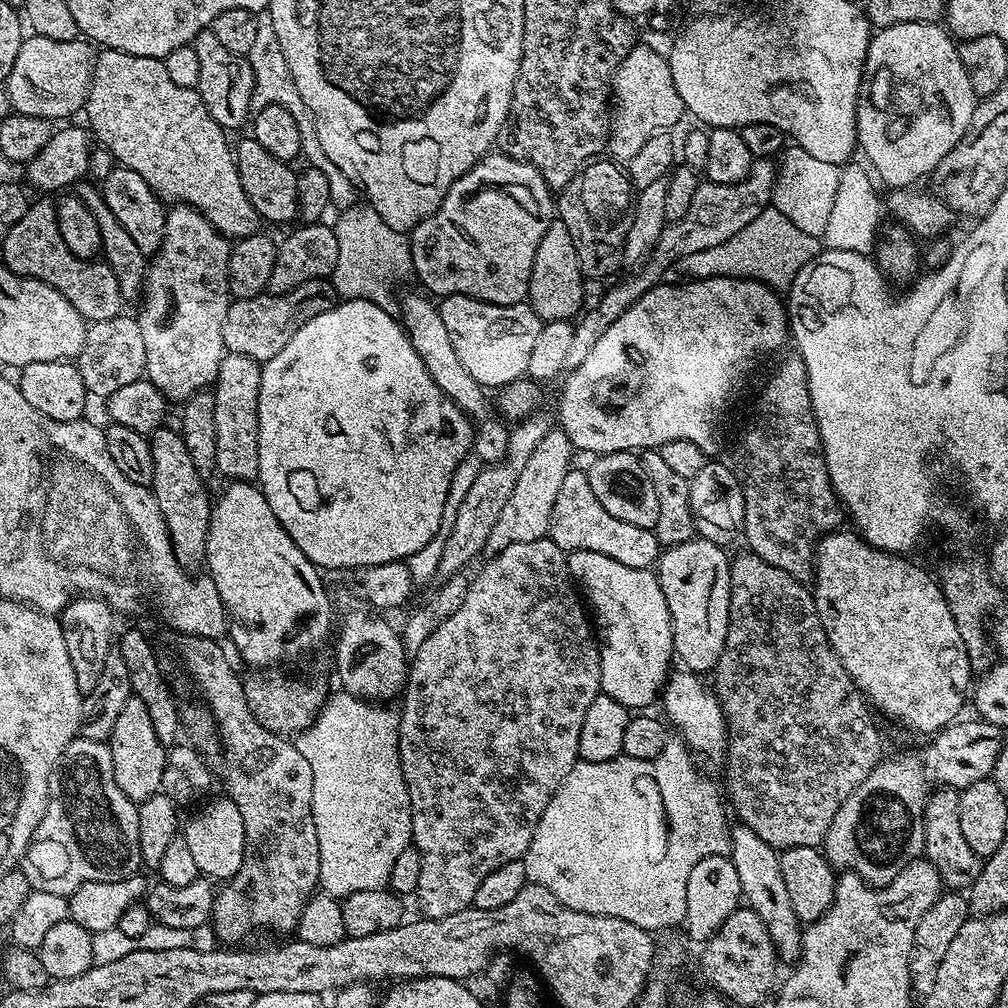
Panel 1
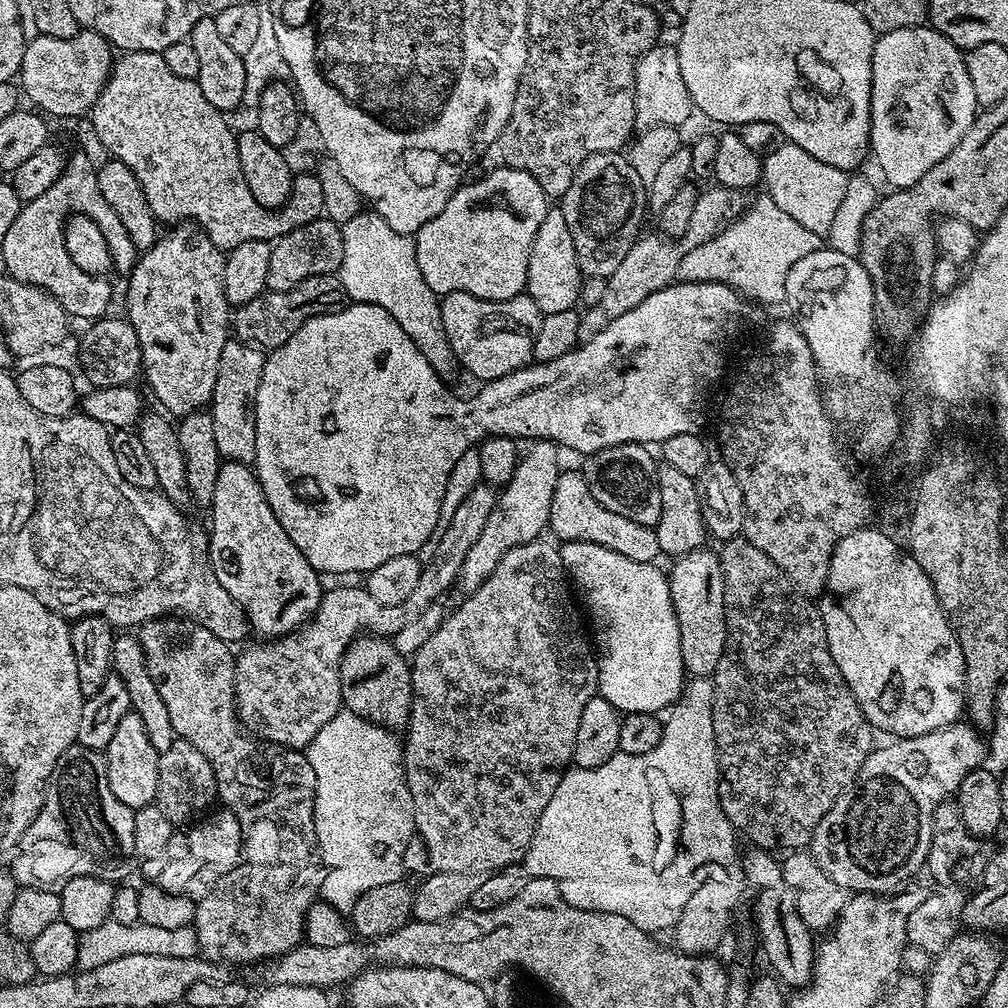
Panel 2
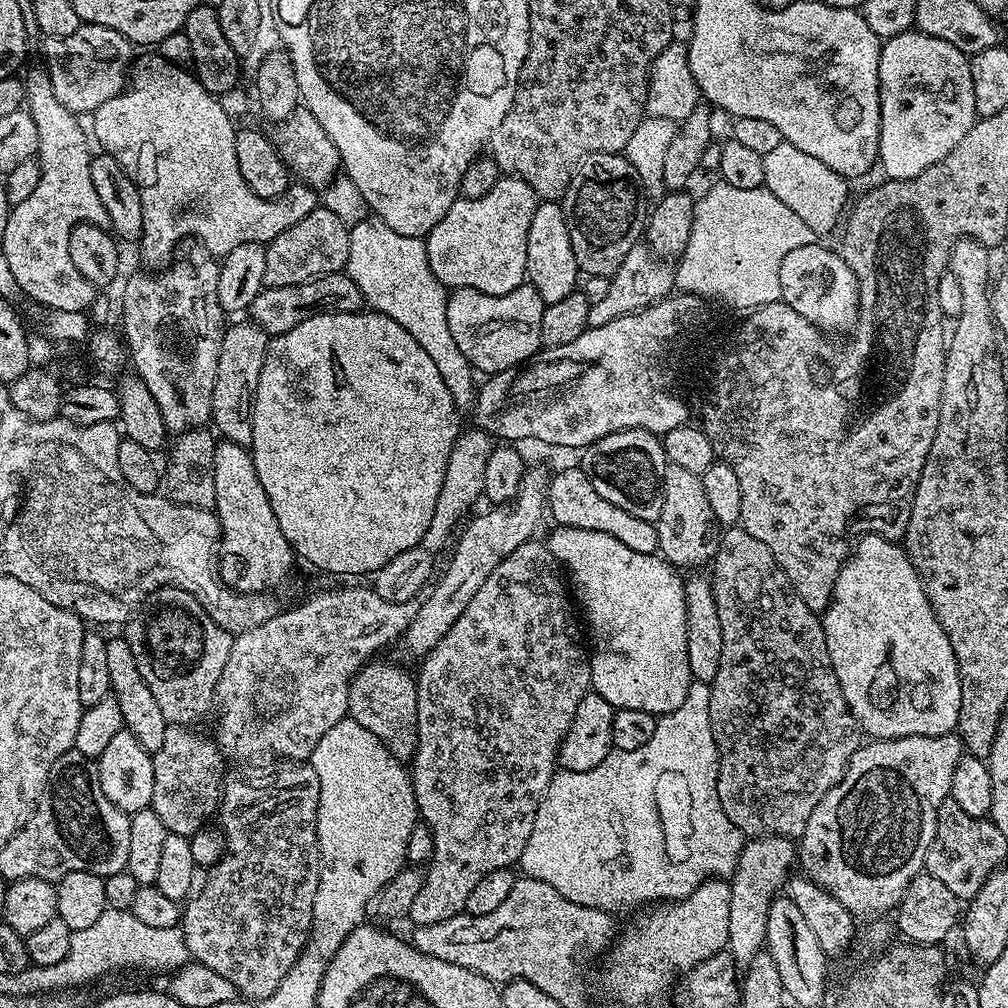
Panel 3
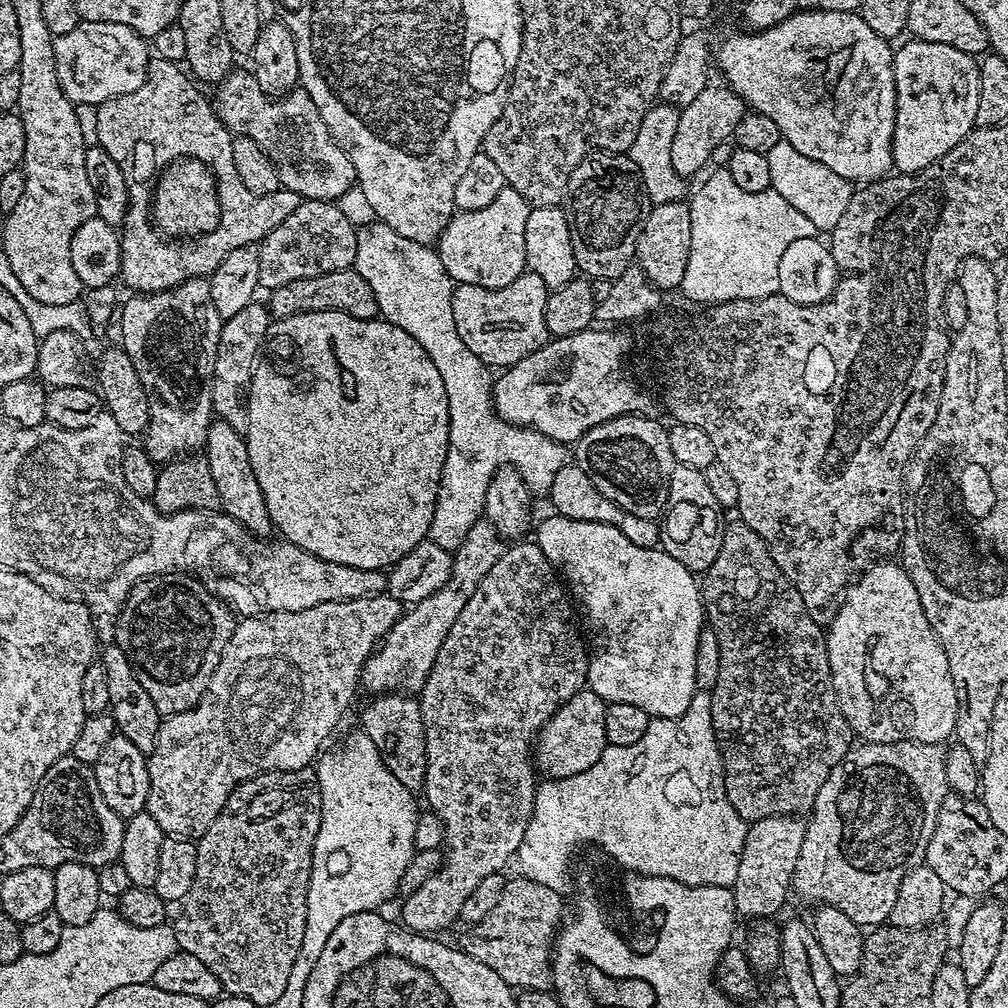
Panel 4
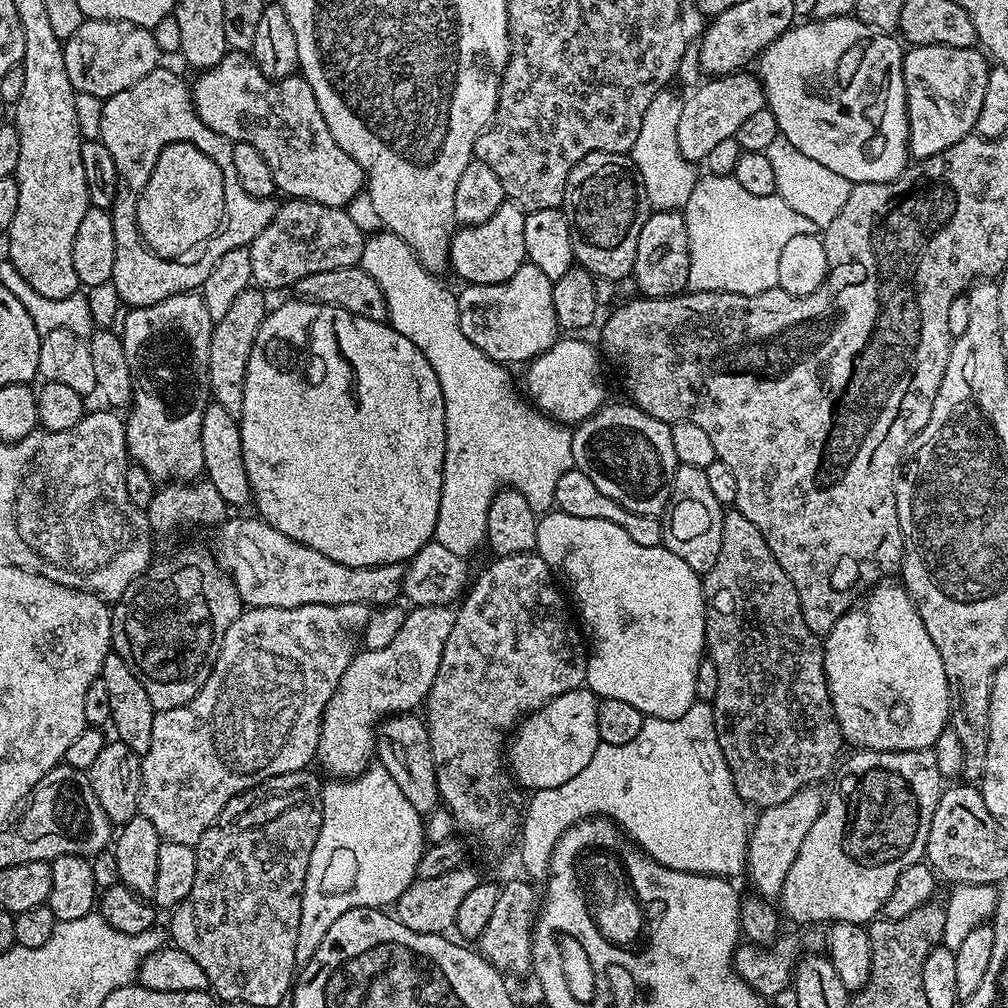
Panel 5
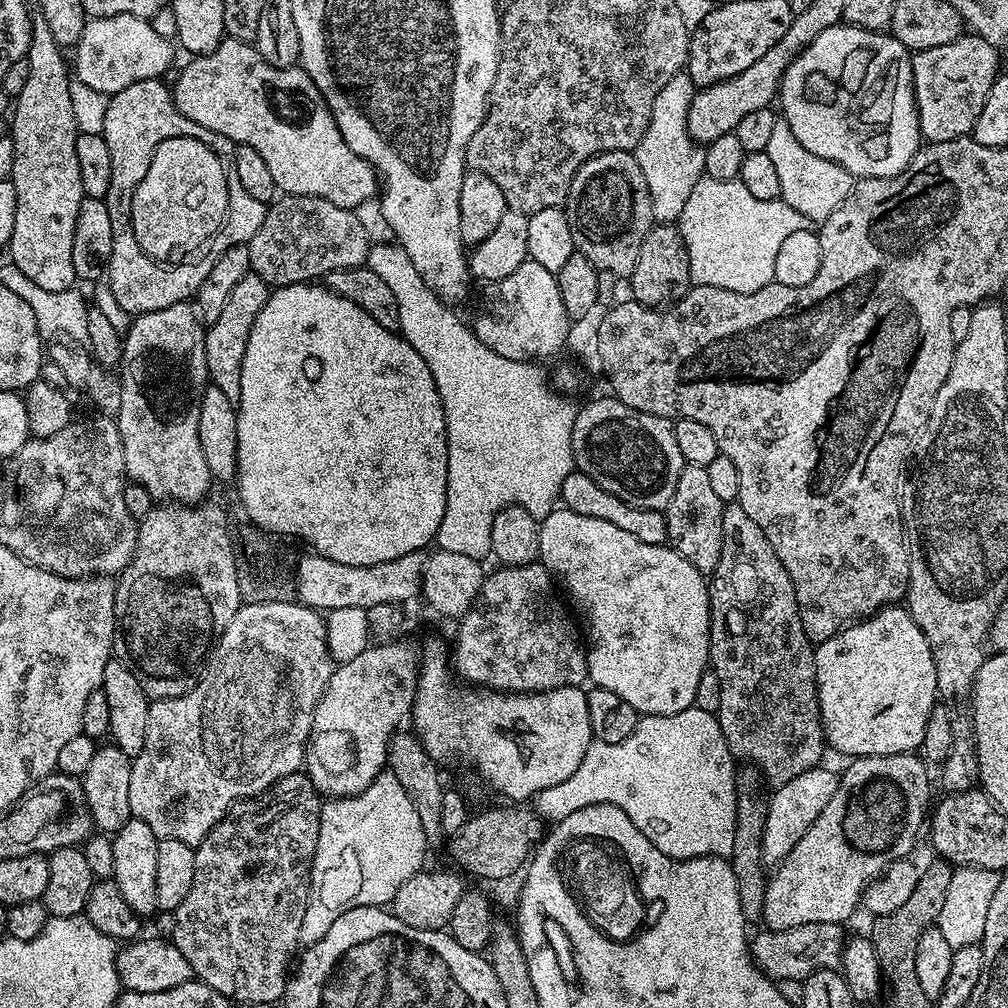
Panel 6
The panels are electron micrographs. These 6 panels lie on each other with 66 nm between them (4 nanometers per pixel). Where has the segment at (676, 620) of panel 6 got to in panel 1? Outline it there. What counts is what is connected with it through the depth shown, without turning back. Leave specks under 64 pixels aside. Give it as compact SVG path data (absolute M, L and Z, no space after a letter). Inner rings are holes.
M593 551L569 552L567 558L568 572L578 585L583 599L590 605L590 612L594 617L594 635L600 645L602 666L601 693L614 698L614 702L622 702L622 706L629 710L647 709L644 707L655 700L657 703L658 697L663 693L670 675L668 663L673 663L674 660L670 610L662 594L659 575L646 568L622 566L622 562L614 562L614 558L606 558L606 554L594 554Z

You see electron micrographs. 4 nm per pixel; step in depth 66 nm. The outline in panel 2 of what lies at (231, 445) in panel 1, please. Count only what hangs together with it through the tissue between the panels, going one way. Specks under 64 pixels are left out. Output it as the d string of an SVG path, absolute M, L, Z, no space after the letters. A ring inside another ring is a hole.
M230 338L222 346L222 358L218 358L218 378L214 382L214 390L212 391L212 402L210 411L214 418L214 442L218 442L218 450L224 460L233 460L239 464L251 465L256 458L256 395L258 394L258 386L262 382L262 370L264 369L264 362L266 356L261 349L257 348L255 344L245 344L239 338Z

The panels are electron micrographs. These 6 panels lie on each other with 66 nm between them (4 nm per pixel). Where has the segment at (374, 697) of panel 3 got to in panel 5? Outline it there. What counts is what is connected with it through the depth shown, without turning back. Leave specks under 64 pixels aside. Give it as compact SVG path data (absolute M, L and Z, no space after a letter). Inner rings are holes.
M401 712L380 721L376 729L375 759L385 768L390 780L410 802L413 812L427 814L441 803L438 794L438 778L434 766L434 754L430 746L427 723L412 712Z

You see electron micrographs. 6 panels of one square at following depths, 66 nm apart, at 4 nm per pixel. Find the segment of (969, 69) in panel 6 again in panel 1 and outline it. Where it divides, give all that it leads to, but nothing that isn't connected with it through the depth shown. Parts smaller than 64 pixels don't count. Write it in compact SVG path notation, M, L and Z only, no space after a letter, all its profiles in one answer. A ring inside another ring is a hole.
M906 22L881 28L869 40L864 59L864 79L860 82L860 99L856 101L856 143L881 185L888 184L889 189L910 188L923 176L931 177L938 162L954 150L970 127L977 103L976 91L970 86L970 78L966 78L966 66L962 66L957 41L947 27L936 22Z

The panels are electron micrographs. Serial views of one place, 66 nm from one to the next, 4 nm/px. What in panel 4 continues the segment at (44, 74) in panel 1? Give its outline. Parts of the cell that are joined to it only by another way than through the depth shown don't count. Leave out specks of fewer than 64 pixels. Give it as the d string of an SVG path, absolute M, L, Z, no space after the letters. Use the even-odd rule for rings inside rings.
M81 20L70 34L55 37L54 66L58 70L58 82L72 104L99 106L122 94L134 94L142 86L150 67L150 44L130 30L130 26Z

